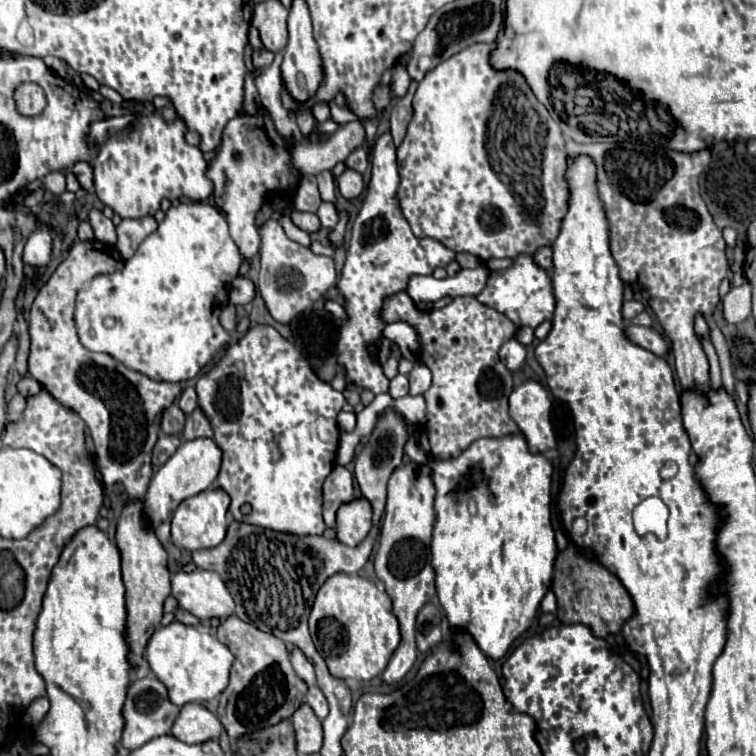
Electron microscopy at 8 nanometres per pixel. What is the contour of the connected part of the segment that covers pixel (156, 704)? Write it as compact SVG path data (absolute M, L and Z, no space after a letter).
M146 676L142 680L134 680L128 688L128 698L124 702L126 726L122 732L122 744L128 750L134 750L134 748L140 748L146 742L162 736L162 734L170 734L170 728L172 728L178 712L180 712L180 708L170 702L166 686L158 678Z

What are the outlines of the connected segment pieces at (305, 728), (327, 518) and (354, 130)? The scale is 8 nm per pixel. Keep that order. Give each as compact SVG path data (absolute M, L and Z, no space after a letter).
M302 704L292 714L292 724L296 730L296 742L300 754L316 754L324 744L324 732L320 728L320 718L312 712L308 704Z
M336 466L330 476L324 482L324 524L332 530L336 530L336 512L342 504L348 504L354 500L354 480L352 474L344 466Z
M360 120L338 128L324 144L294 144L292 166L300 174L318 174L344 162L348 154L364 144L364 126Z

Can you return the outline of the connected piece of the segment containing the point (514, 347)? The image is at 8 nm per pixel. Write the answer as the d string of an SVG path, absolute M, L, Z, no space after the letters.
M512 338L500 348L500 360L510 372L518 372L526 362L526 348L516 338Z

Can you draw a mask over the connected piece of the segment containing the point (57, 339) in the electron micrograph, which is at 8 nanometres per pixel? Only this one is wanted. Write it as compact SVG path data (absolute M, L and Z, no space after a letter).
M90 240L90 242L76 242L70 250L70 254L66 256L66 260L54 270L54 274L50 276L50 280L40 288L32 308L30 308L30 324L28 324L28 332L30 332L30 358L28 358L28 366L30 366L30 374L68 410L76 412L84 424L90 430L90 436L94 440L96 446L96 466L102 474L102 482L108 490L120 490L132 498L142 498L148 490L150 484L150 476L152 476L152 466L150 466L150 456L152 456L152 448L158 440L158 432L160 432L160 416L166 410L168 404L172 404L182 388L180 384L170 384L170 382L156 382L150 380L148 376L134 372L126 366L122 366L118 360L114 360L108 354L96 354L96 352L88 352L76 334L76 326L74 326L74 298L76 292L88 282L92 280L96 274L110 274L116 272L124 266L122 256L118 254L118 250L110 244L100 244L98 240Z

